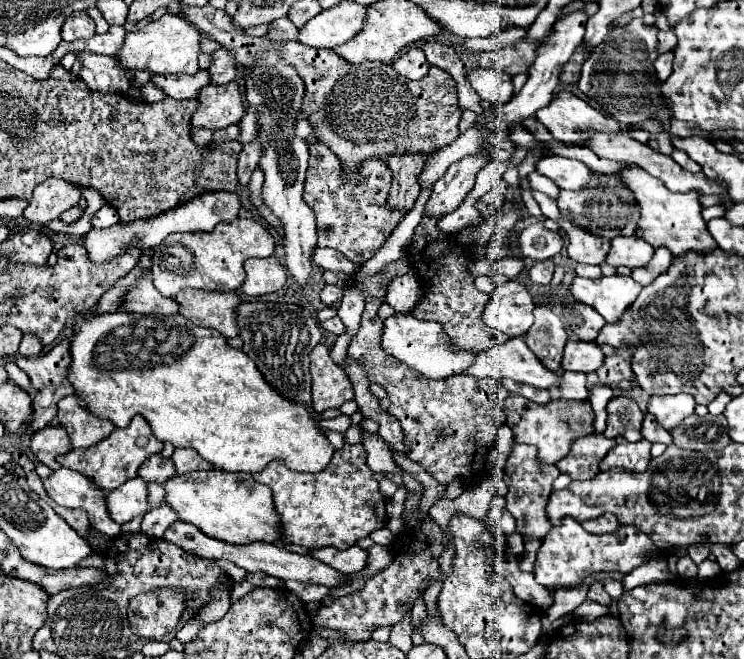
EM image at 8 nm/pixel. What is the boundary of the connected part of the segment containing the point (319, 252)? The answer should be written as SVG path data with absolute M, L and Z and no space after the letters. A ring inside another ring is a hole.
M315 249L313 263L323 271L337 271L337 273L349 273L349 275L355 275L359 269L355 263L351 263L339 251L333 251L333 249Z

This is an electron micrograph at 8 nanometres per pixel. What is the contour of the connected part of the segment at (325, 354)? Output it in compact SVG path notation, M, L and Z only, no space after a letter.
M317 345L311 353L311 377L313 377L313 409L323 413L331 407L341 407L353 399L353 389L347 373L333 363L327 345Z

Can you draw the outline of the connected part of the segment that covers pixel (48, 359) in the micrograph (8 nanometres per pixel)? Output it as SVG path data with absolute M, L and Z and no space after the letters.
M63 341L61 345L53 347L47 355L39 355L39 357L17 357L15 363L29 375L31 379L31 385L35 389L33 393L33 415L31 415L31 421L29 421L29 427L27 427L27 433L35 433L43 427L49 425L49 421L57 415L57 403L71 395L73 387L67 383L65 379L65 373L67 373L67 367L71 363L71 355L69 355L69 341Z

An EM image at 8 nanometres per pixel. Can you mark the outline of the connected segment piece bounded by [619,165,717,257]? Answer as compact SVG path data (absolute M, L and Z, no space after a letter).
M627 165L625 171L619 173L623 183L633 191L639 209L641 209L641 219L639 219L639 229L641 237L651 245L651 247L667 247L673 257L683 257L689 251L695 253L713 253L717 249L715 239L709 235L707 225L701 217L701 205L699 205L699 195L697 193L671 193L663 183L651 175L647 175L643 169L637 165Z

